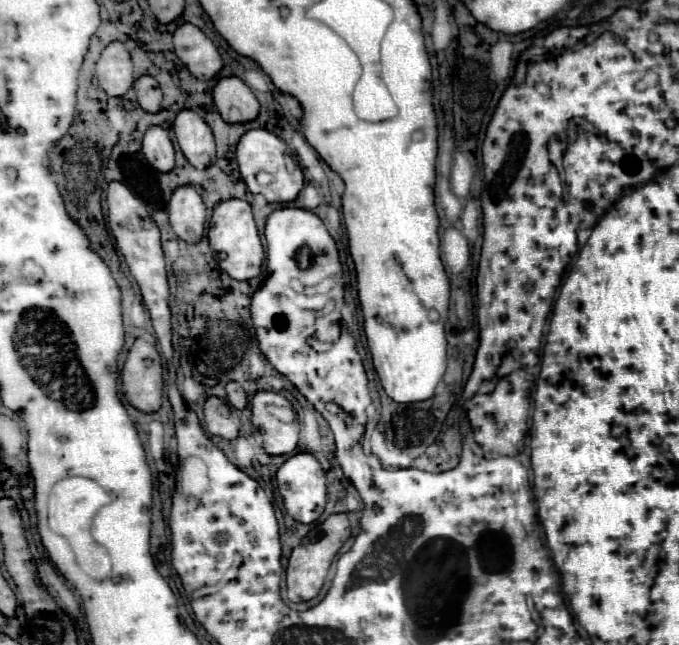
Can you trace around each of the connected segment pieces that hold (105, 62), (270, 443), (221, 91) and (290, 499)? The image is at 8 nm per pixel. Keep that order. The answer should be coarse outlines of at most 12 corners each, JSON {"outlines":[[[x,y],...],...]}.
{"outlines":[[[123,42],[105,46],[97,78],[109,96],[133,86],[133,62]],[[257,392],[253,426],[267,454],[297,448],[299,422],[279,392]],[[231,76],[213,88],[225,122],[249,122],[259,102],[249,86]],[[307,452],[277,470],[279,494],[297,522],[315,522],[325,472]]]}

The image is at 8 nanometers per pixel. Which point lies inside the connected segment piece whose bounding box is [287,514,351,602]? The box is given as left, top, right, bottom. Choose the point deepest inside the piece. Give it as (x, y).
(309, 563)

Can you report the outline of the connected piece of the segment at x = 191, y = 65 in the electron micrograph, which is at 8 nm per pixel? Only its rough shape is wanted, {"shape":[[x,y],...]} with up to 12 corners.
{"shape":[[193,24],[173,34],[175,54],[195,78],[223,68],[215,44]]}

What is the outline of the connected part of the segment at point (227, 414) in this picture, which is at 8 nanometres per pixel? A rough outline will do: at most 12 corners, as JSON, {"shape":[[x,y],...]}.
{"shape":[[217,396],[205,402],[209,434],[237,438],[239,422]]}

